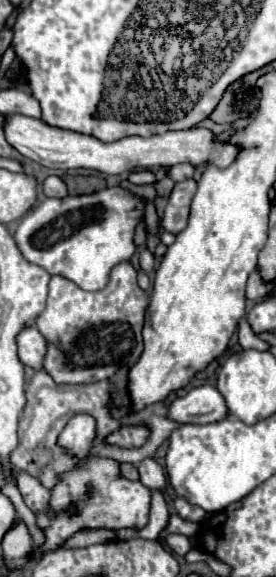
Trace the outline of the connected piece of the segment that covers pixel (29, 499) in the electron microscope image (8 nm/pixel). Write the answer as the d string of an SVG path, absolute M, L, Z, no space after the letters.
M18 471L16 485L24 497L24 503L34 511L34 513L48 513L50 511L50 491L44 489L38 479L30 477L24 471Z

